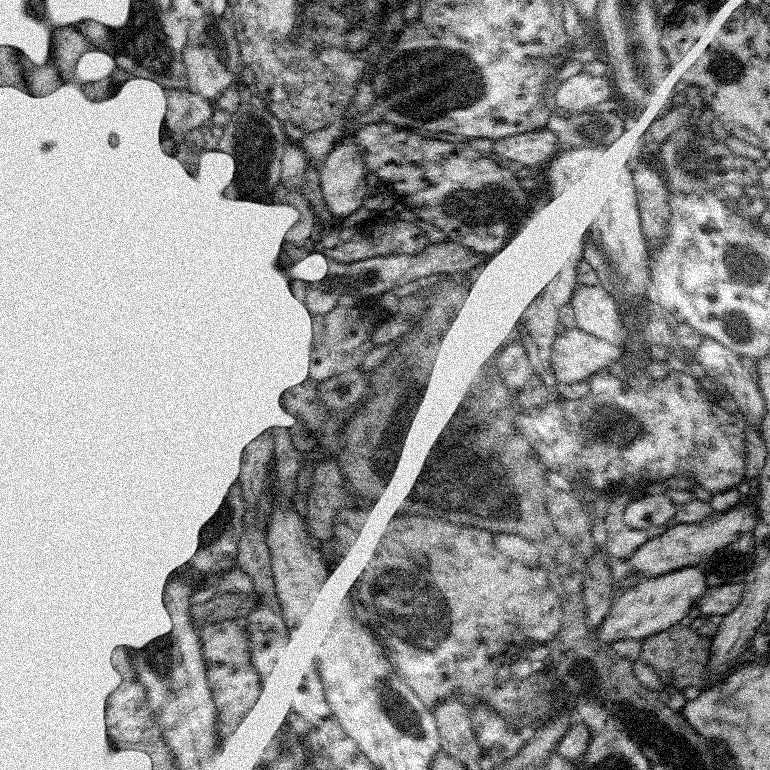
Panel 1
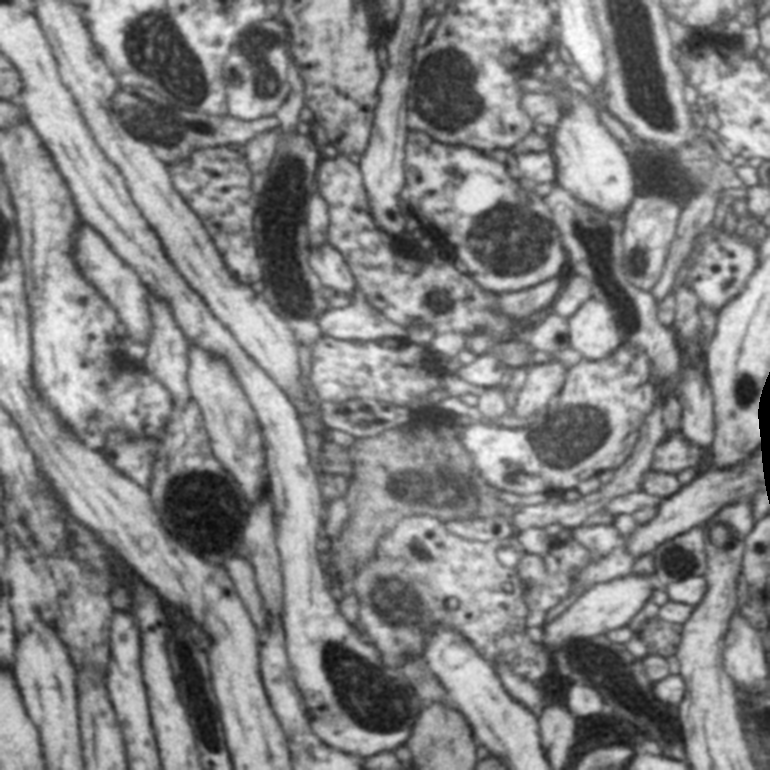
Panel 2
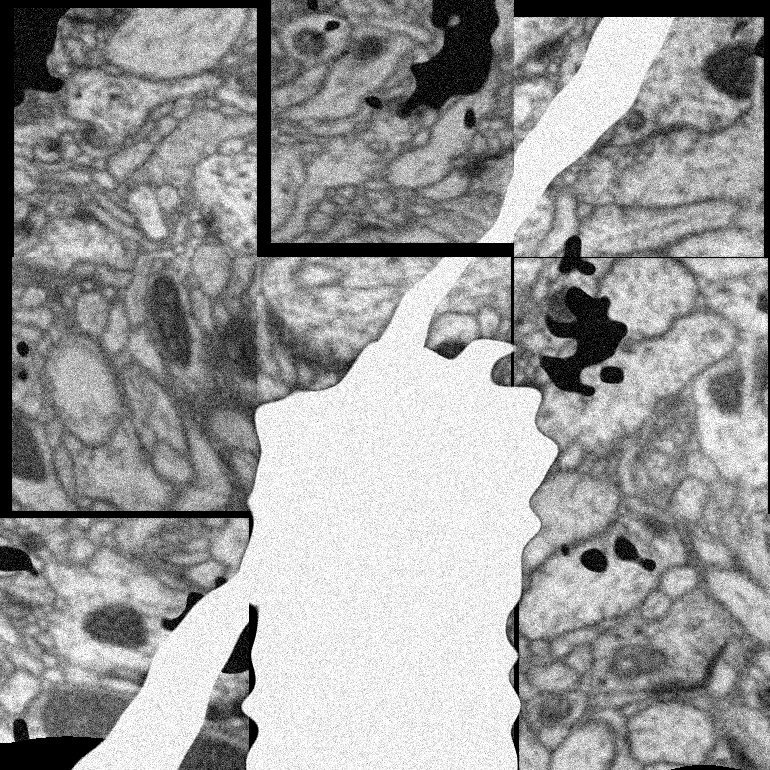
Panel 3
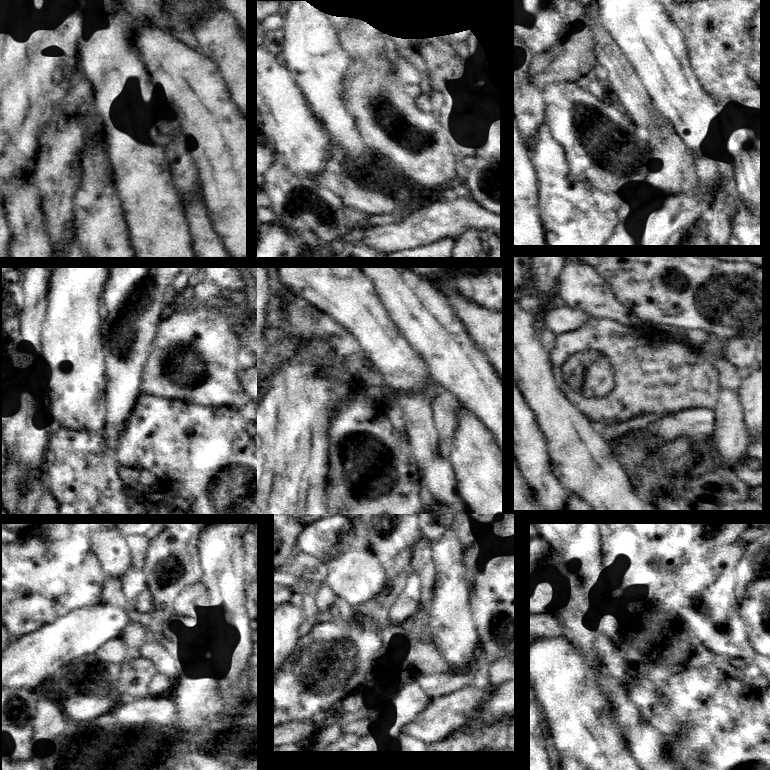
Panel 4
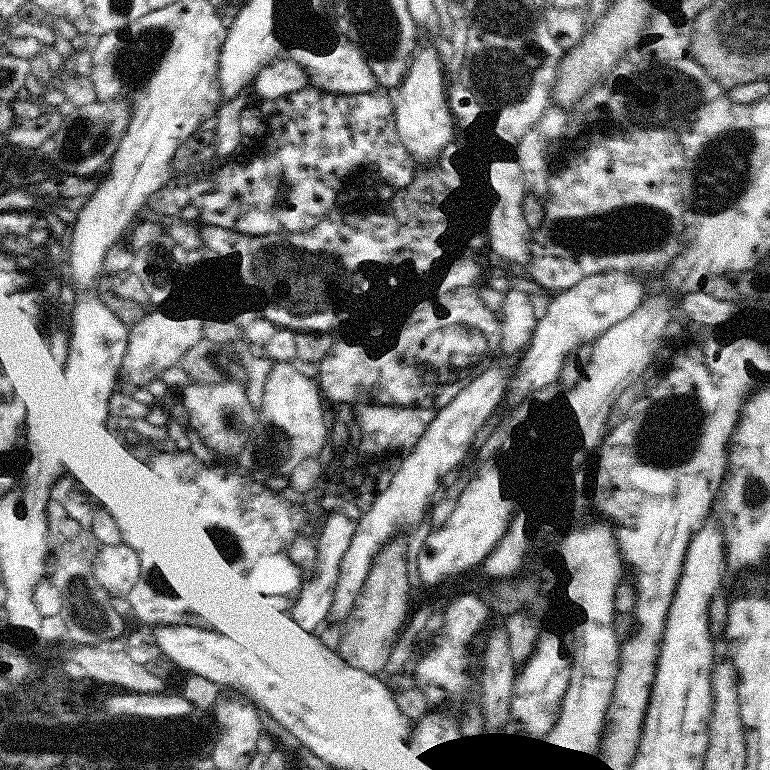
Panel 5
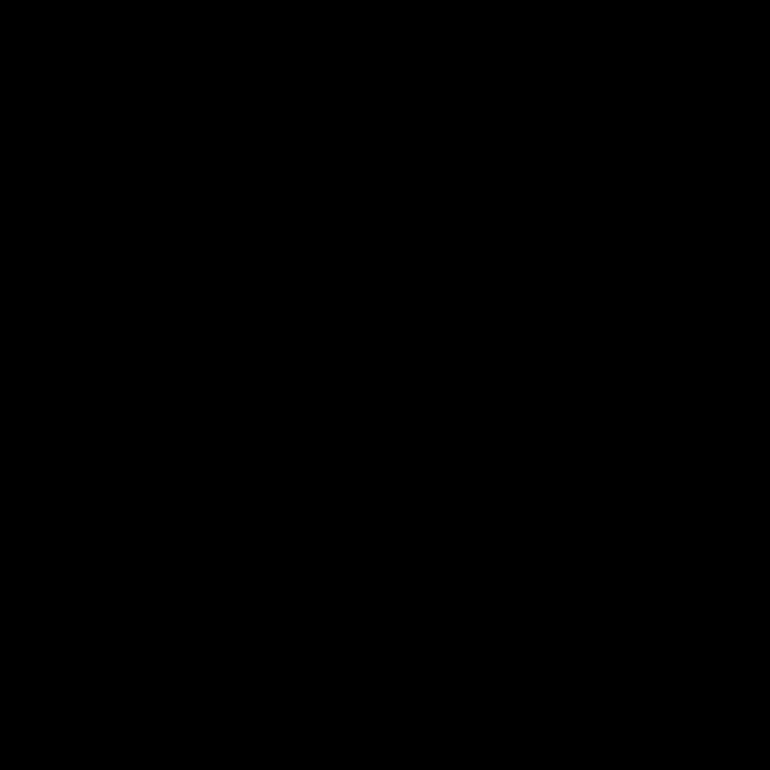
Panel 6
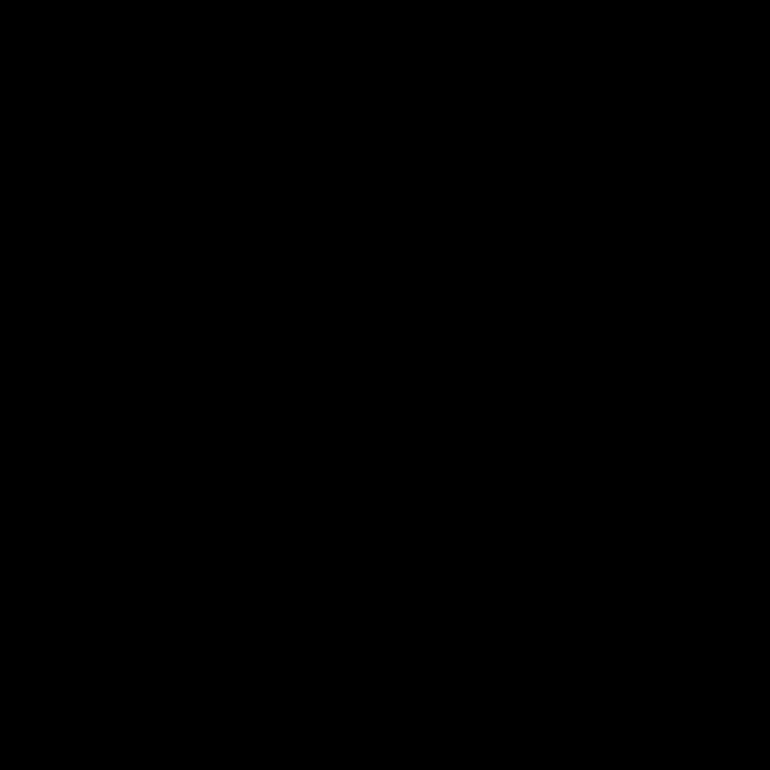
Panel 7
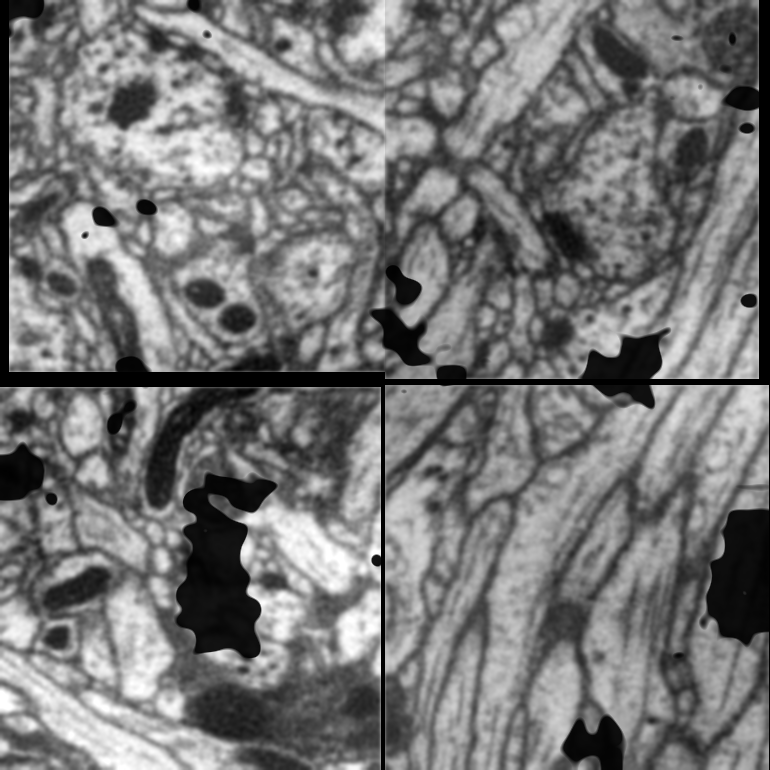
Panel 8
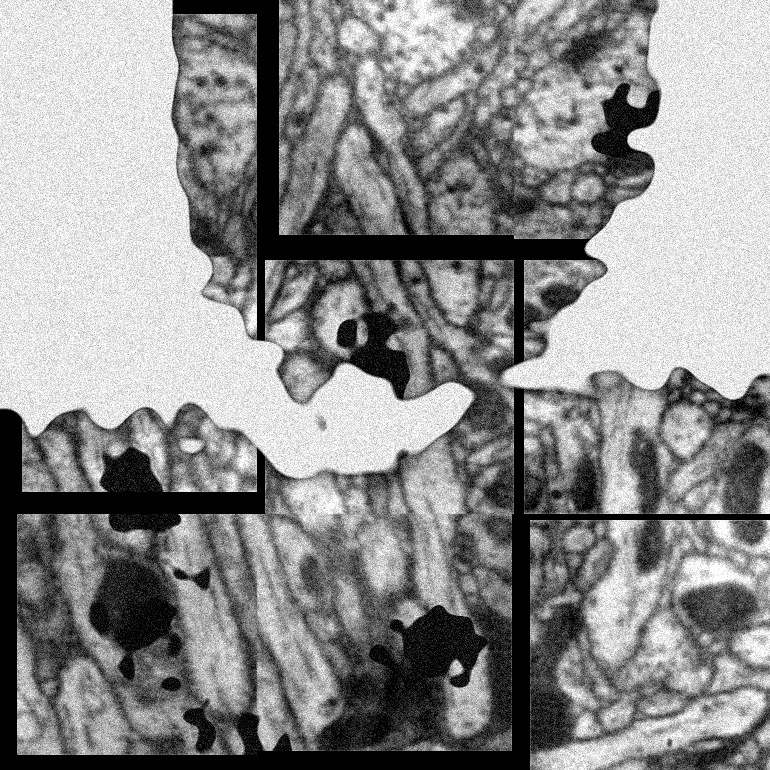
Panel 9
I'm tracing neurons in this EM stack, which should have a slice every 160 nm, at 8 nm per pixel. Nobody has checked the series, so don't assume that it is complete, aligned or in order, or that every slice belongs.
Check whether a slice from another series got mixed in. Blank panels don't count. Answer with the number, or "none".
3

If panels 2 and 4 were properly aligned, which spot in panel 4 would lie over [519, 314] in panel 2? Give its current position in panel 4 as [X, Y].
[755, 296]

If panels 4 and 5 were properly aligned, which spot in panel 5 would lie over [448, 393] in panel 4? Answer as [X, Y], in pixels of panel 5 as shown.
[589, 358]

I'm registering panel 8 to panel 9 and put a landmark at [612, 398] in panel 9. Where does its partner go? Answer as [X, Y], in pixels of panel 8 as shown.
[144, 409]

